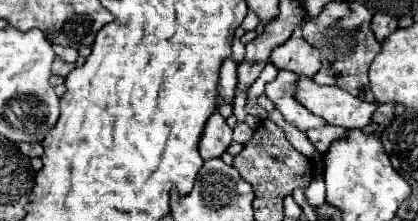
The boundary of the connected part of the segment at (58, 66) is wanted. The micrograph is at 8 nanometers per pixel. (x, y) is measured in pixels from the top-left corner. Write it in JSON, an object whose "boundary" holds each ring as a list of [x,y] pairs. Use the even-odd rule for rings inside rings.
{"boundary":[[[55,57],[55,61],[53,61],[53,73],[55,75],[61,75],[61,77],[69,75],[75,67],[77,67],[77,63],[67,63],[67,61],[59,59],[59,57]]]}

